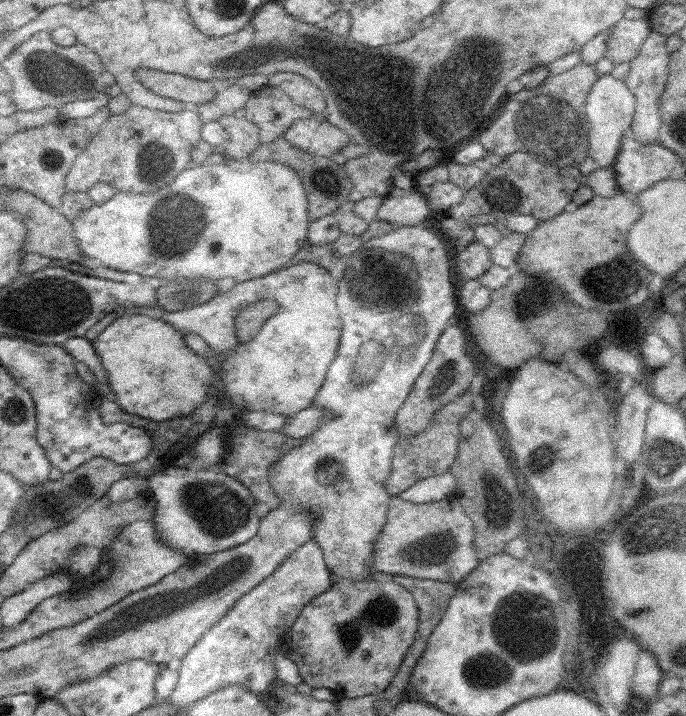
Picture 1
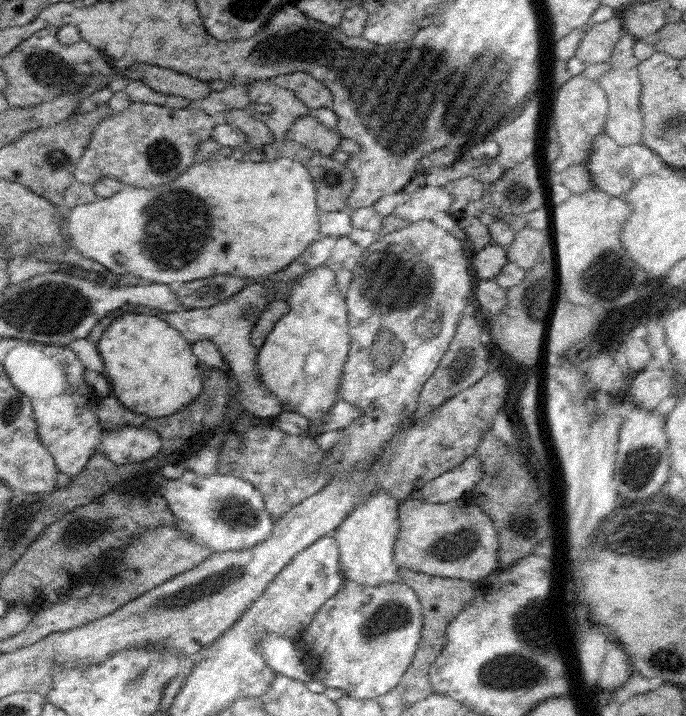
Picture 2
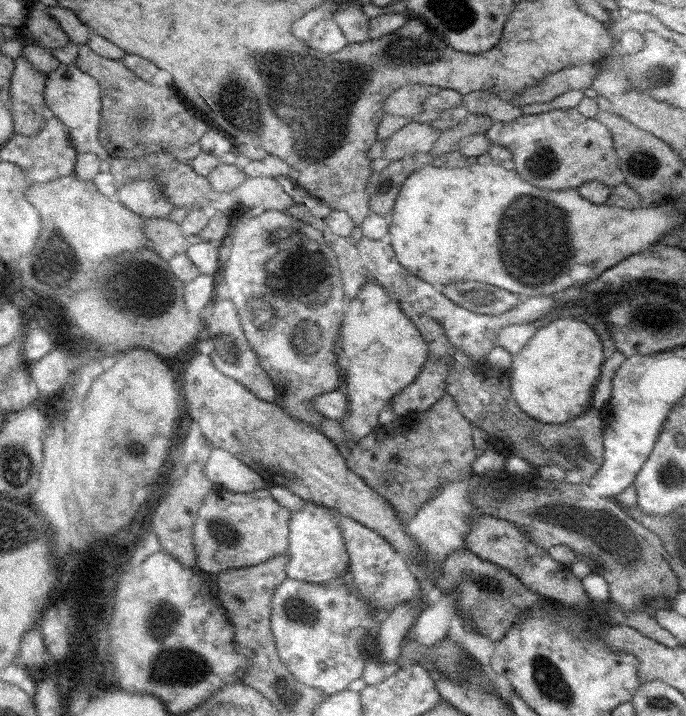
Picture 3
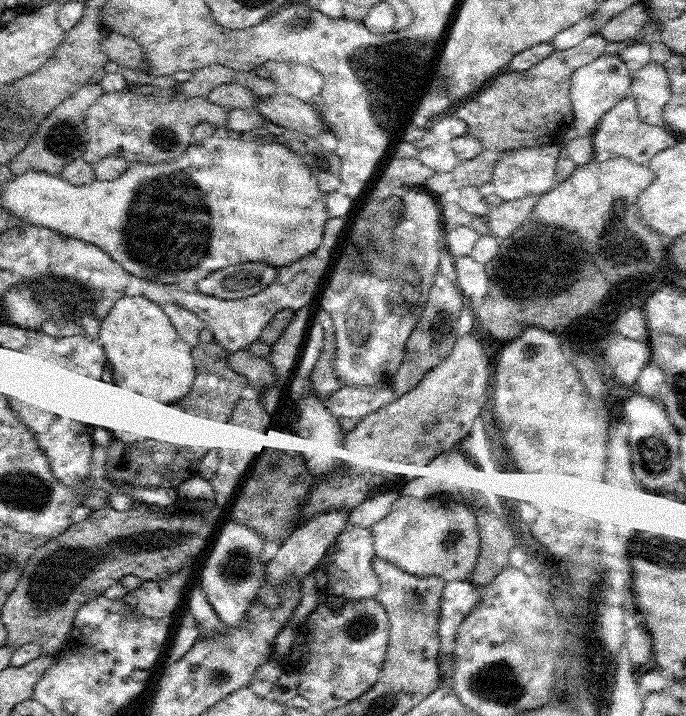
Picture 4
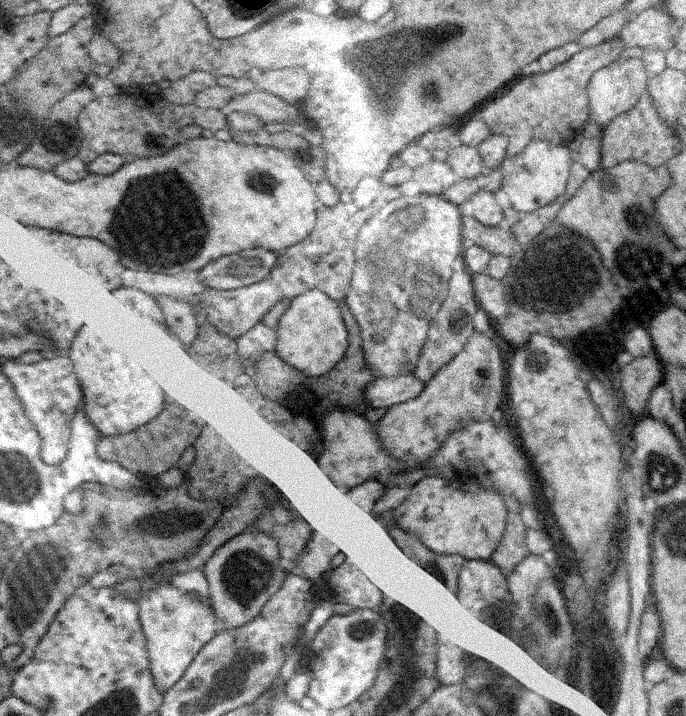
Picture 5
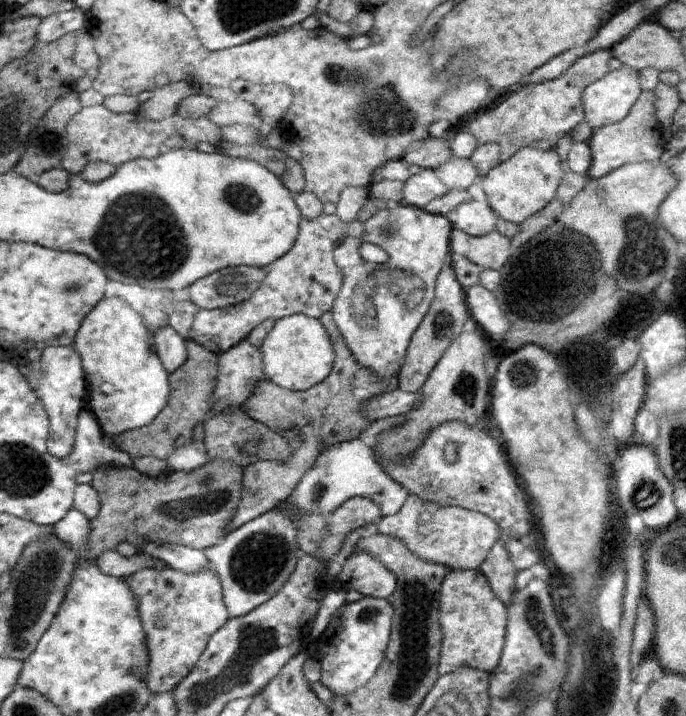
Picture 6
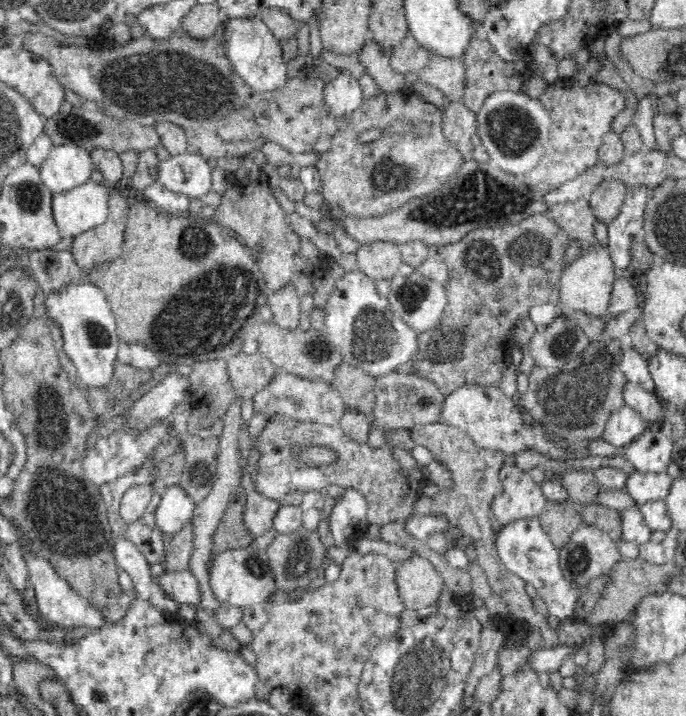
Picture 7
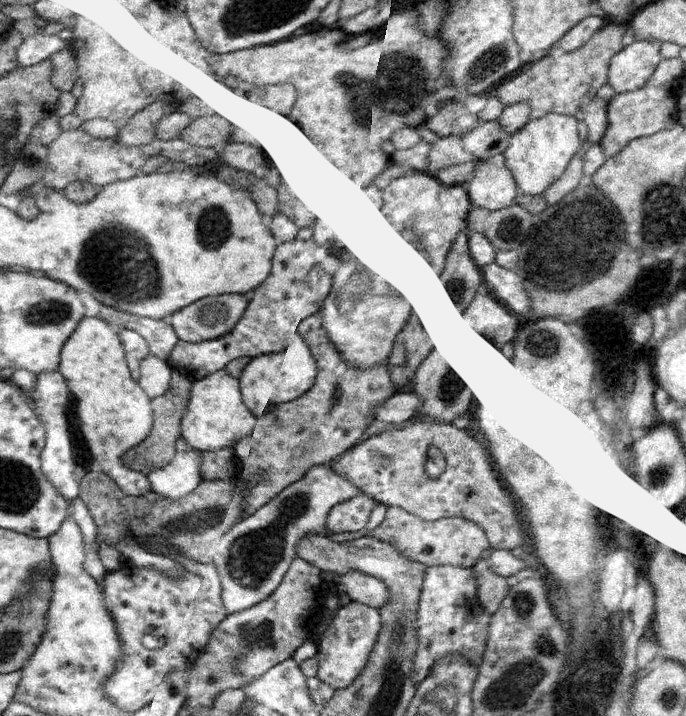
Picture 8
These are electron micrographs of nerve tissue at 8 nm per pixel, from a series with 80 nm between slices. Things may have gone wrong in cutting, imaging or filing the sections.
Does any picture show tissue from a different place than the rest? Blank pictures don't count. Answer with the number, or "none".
7

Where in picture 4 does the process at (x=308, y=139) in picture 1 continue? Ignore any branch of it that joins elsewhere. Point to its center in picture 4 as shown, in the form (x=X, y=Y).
(x=293, y=114)

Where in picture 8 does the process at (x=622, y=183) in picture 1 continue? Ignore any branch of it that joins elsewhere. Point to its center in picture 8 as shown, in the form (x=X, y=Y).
(x=652, y=109)

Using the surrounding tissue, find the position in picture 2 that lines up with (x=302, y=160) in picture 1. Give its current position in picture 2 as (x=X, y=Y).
(x=315, y=159)

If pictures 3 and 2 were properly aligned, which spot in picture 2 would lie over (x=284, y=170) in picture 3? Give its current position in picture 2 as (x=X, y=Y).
(x=426, y=161)

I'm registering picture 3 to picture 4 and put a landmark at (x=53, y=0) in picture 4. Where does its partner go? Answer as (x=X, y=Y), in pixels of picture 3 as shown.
(x=651, y=23)

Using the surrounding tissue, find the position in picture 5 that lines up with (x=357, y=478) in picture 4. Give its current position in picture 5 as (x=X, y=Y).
(x=381, y=462)

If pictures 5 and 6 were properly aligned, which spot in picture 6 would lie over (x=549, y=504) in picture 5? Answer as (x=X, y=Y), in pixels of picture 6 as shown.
(x=537, y=519)

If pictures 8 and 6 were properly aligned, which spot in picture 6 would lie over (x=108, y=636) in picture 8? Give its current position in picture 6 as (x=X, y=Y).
(x=116, y=620)

